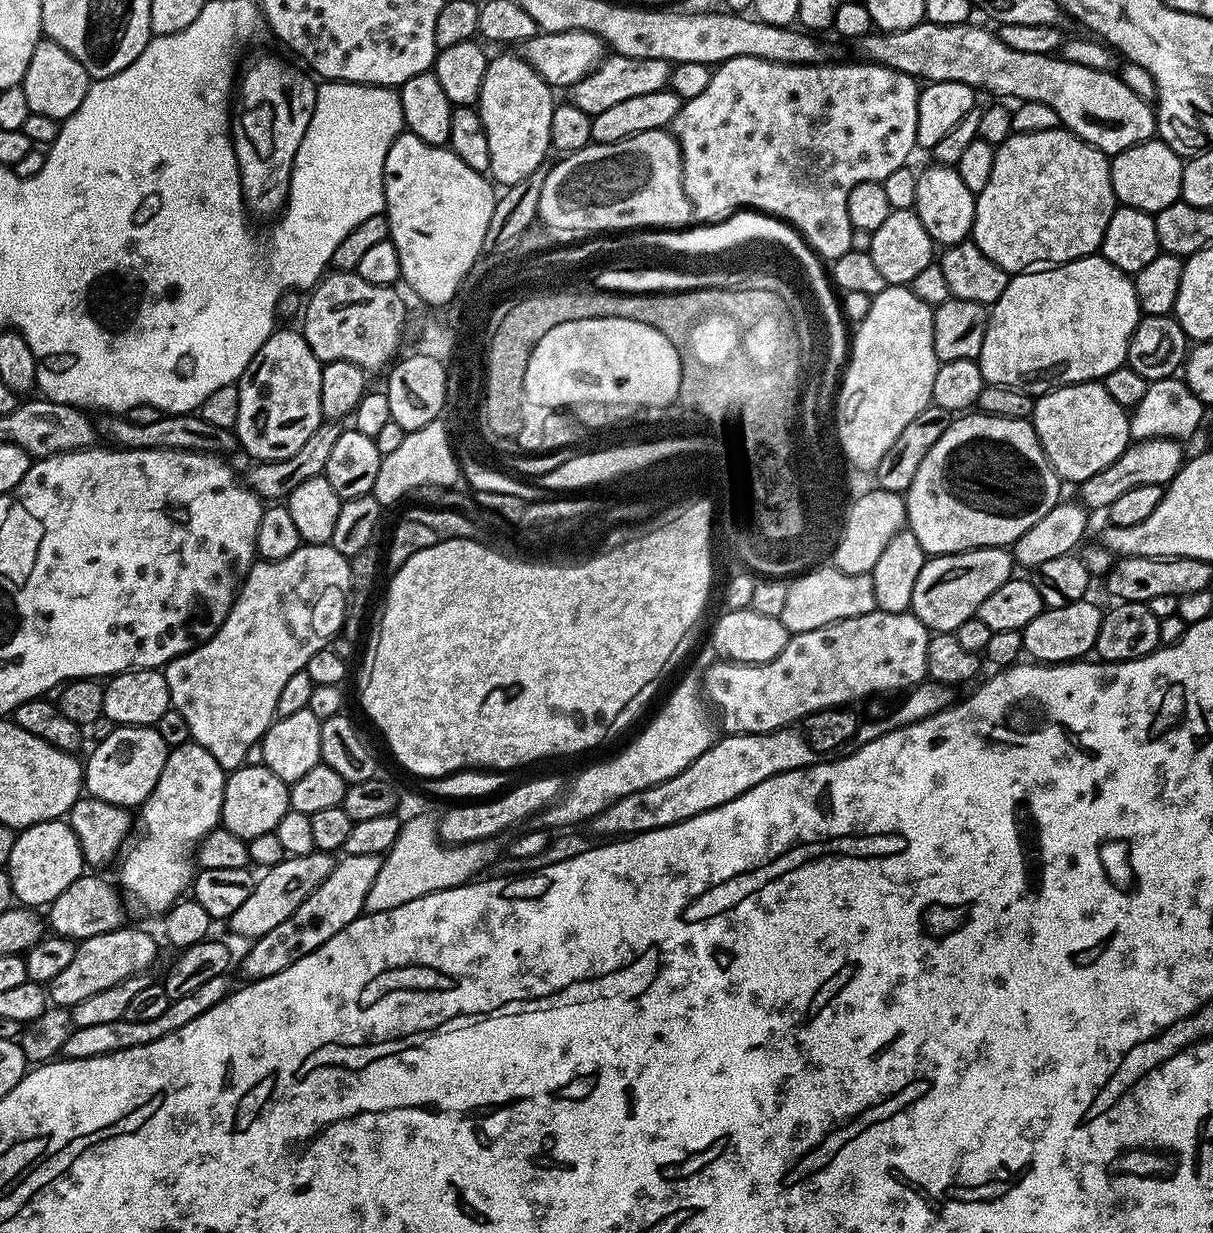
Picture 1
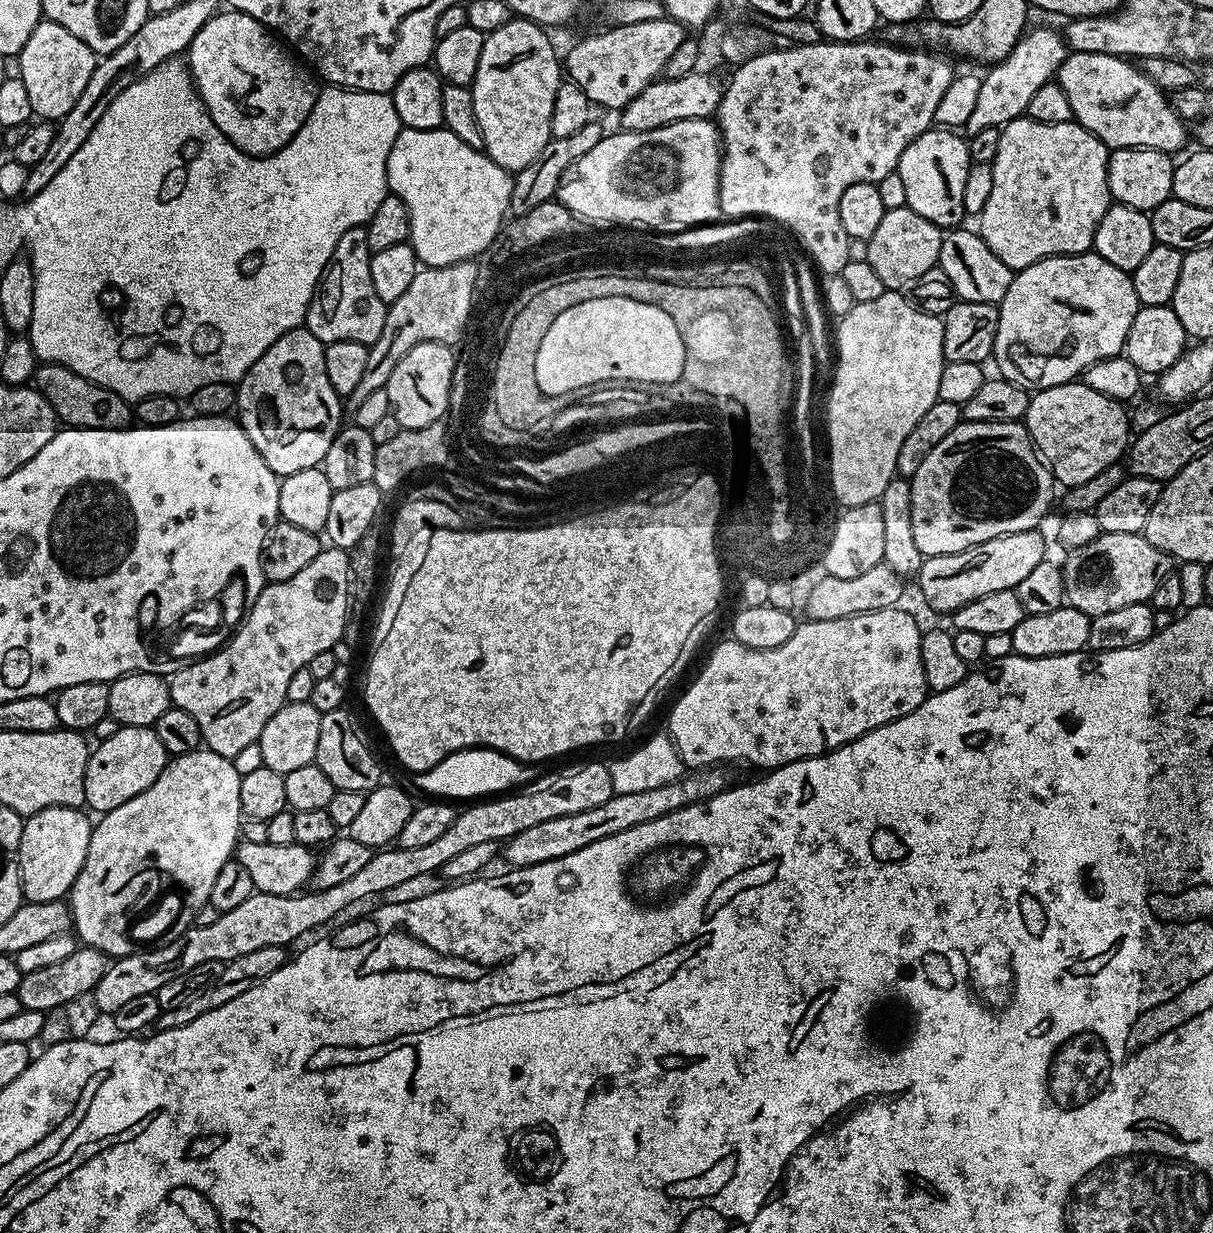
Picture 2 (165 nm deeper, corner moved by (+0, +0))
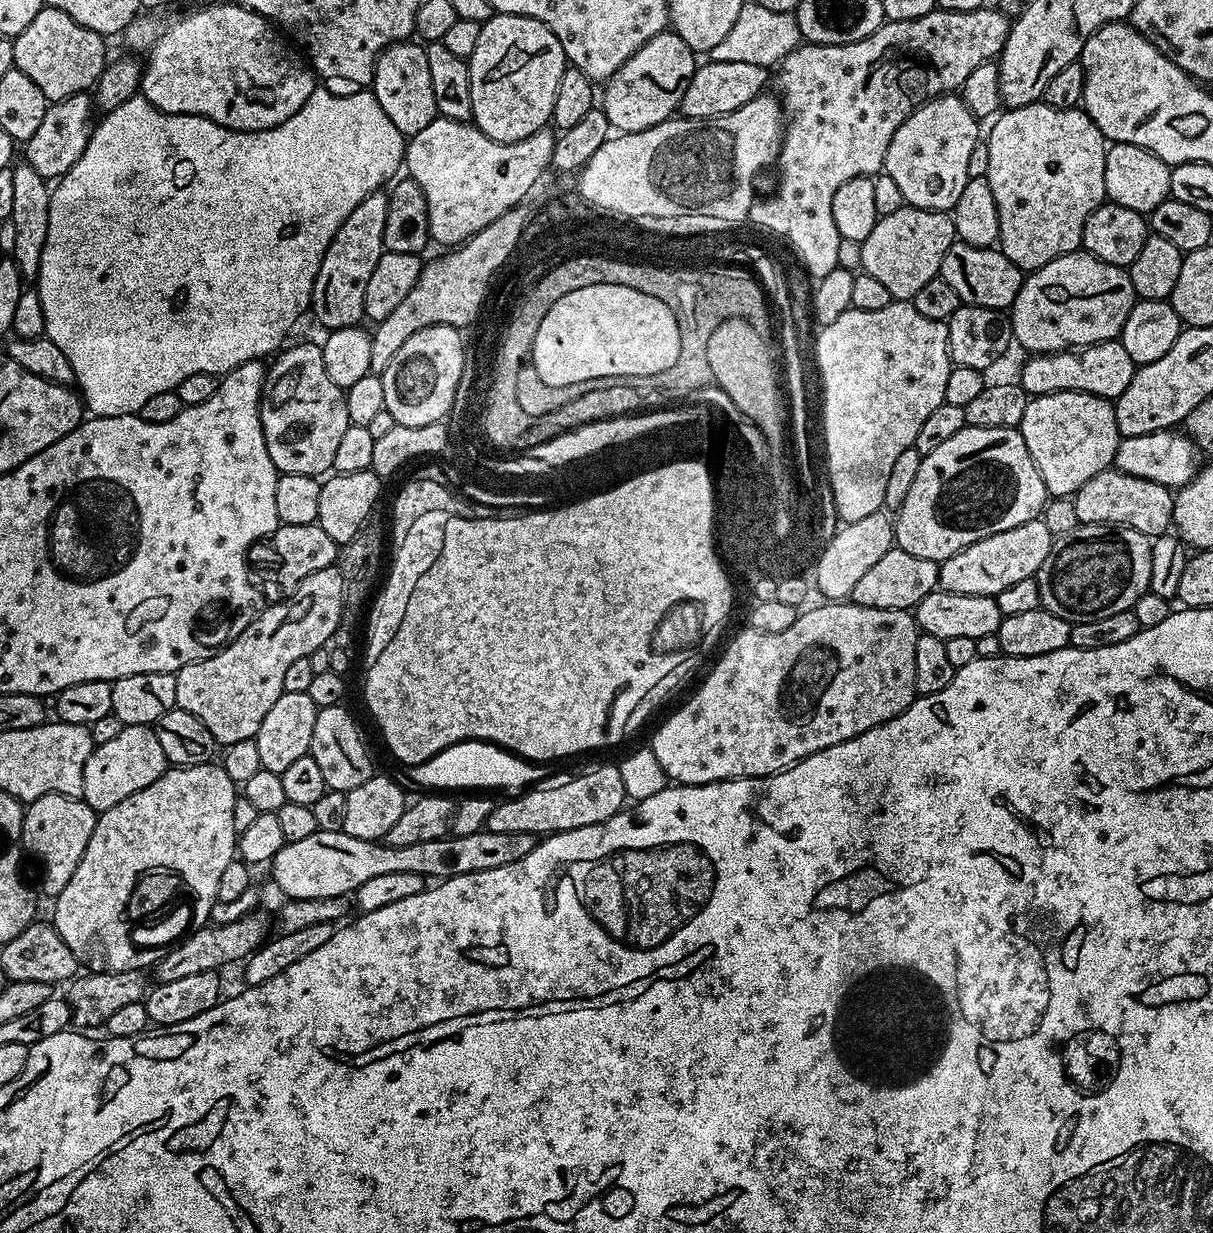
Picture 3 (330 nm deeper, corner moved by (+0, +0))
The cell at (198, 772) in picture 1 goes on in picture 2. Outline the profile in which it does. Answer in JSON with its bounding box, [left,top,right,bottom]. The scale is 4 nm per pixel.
[66,746,241,958]

